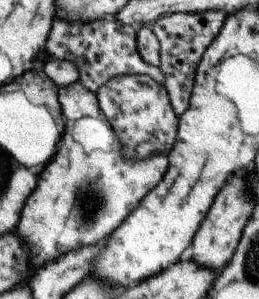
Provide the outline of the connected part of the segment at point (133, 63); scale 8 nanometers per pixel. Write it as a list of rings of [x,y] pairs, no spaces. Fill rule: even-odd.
[[[56,16],[47,39],[47,52],[51,59],[69,60],[79,70],[79,82],[97,92],[115,76],[151,76],[158,84],[164,84],[165,76],[159,67],[151,66],[141,58],[136,43],[136,31],[132,25],[121,24],[114,18],[103,18],[93,22],[81,22],[75,18]]]

